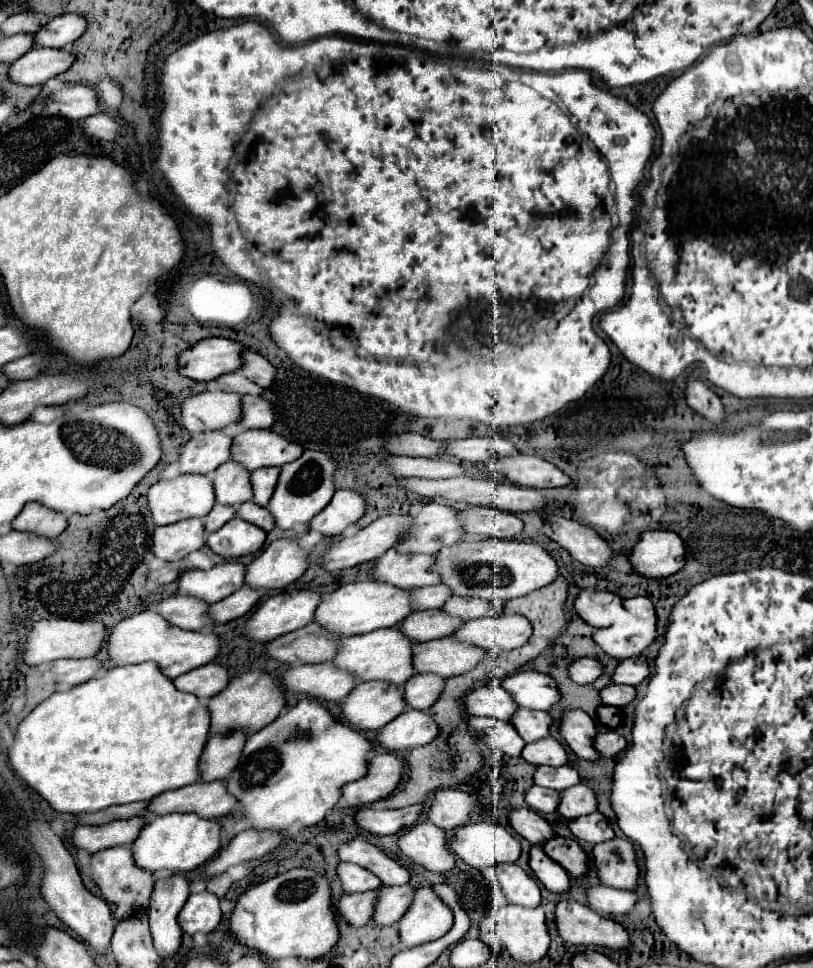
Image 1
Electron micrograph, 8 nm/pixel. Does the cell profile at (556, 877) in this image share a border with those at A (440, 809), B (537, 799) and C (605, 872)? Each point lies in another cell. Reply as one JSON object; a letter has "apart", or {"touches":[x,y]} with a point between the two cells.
{"A":"apart","B":"apart","C":"apart"}

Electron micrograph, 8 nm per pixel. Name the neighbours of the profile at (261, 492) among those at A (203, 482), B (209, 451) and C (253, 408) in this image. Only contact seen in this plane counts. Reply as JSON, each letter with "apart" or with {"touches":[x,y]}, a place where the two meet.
{"A":"apart","B":"apart","C":"apart"}

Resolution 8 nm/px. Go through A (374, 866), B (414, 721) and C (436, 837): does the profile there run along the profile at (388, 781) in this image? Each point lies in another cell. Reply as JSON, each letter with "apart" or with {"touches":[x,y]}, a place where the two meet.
{"A":"apart","B":{"touches":[392,752]},"C":"apart"}

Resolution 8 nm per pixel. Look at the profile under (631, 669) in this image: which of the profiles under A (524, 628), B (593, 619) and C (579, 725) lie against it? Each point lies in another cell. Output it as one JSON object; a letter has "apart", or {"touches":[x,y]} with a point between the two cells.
{"A":"apart","B":"apart","C":"apart"}

